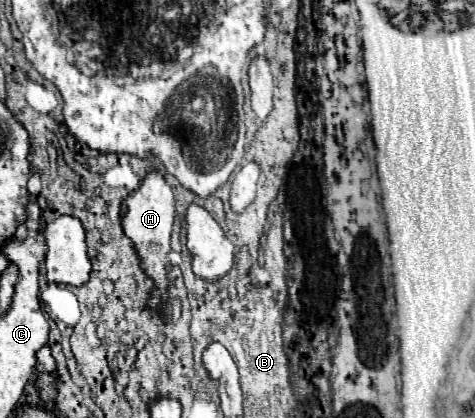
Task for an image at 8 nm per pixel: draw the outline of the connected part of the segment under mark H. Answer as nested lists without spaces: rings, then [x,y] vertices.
[[[149,173],[139,189],[135,193],[131,193],[123,205],[123,231],[125,235],[133,241],[135,251],[141,259],[141,269],[143,273],[153,281],[153,289],[149,293],[147,299],[147,309],[157,311],[157,315],[167,321],[167,311],[165,311],[165,303],[167,303],[167,255],[171,251],[169,245],[169,237],[171,237],[171,227],[173,227],[173,219],[175,219],[175,199],[173,199],[173,191],[167,185],[167,181],[161,177],[161,173]]]

